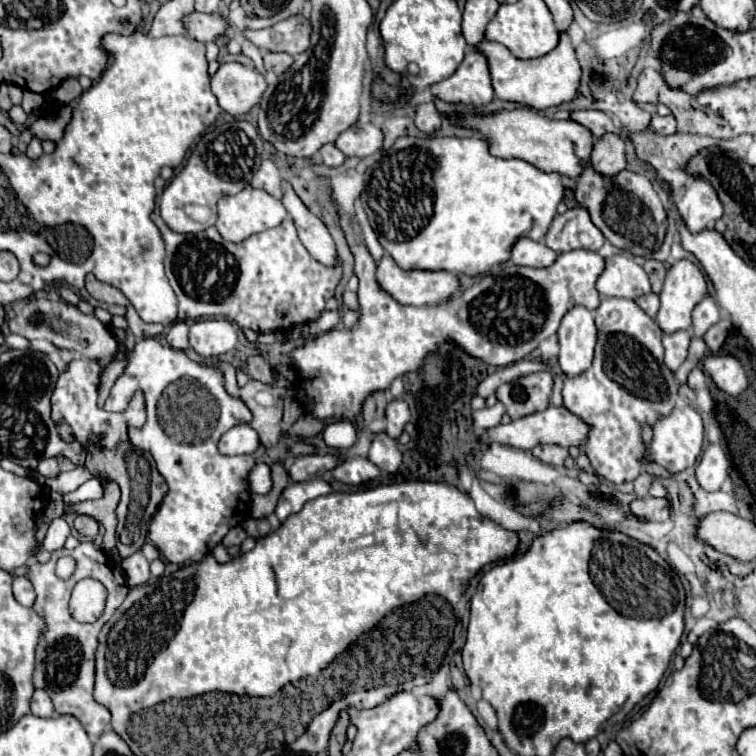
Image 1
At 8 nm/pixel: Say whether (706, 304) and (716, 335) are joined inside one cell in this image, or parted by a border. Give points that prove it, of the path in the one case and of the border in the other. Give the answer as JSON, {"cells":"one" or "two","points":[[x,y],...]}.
{"cells":"two","points":[[704,338],[706,331],[708,331],[708,329],[710,329],[712,325],[718,323],[723,314]]}

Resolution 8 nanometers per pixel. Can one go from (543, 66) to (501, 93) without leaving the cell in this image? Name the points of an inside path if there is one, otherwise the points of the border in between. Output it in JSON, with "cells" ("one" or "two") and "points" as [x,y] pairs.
{"cells":"one","points":[[523,84]]}

